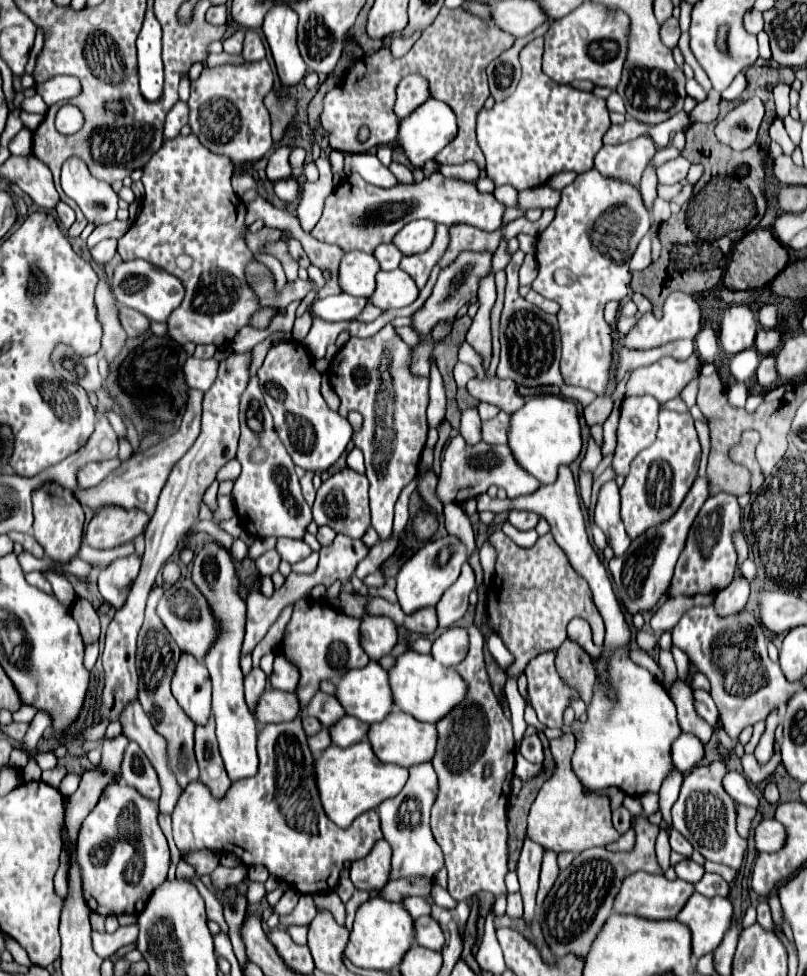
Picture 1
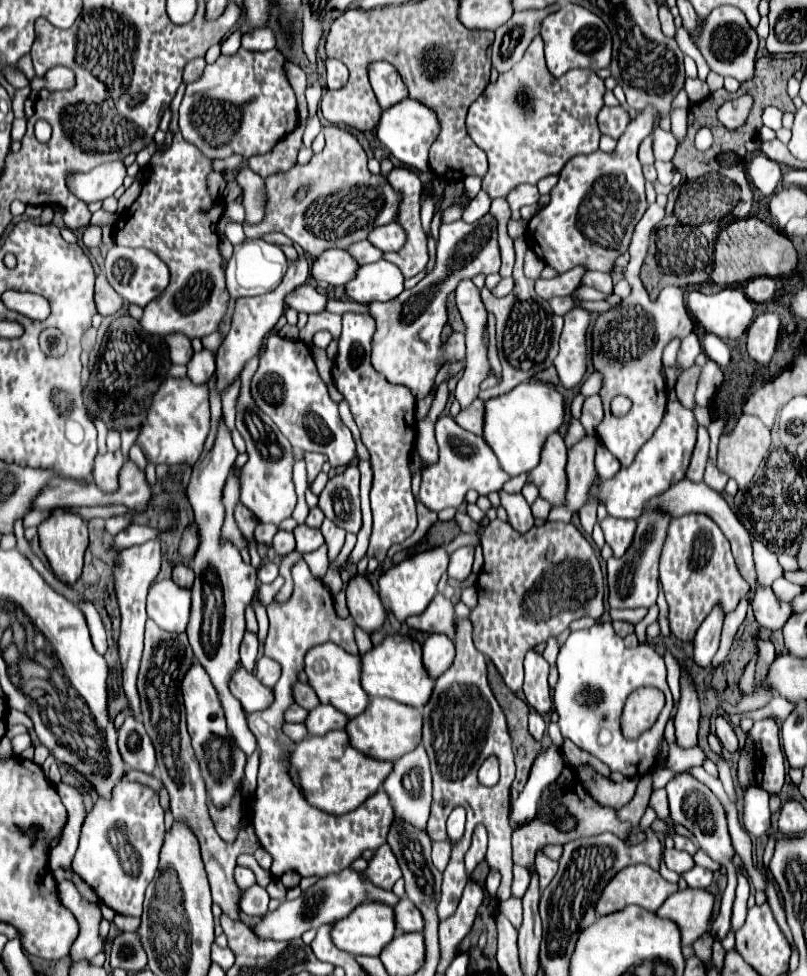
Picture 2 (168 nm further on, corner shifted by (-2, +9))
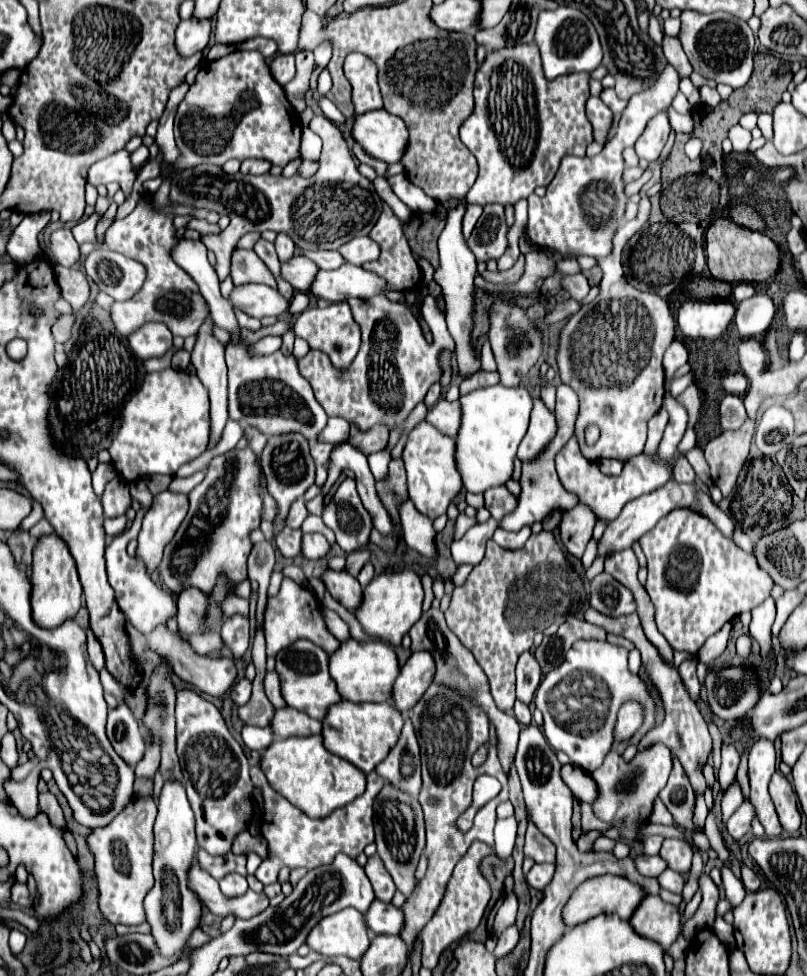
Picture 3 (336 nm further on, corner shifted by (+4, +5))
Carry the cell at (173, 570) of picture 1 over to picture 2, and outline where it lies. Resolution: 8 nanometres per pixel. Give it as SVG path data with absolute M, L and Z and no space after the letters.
M172 562L172 580L178 584L178 586L192 586L194 582L194 572L190 566L182 564L182 562Z

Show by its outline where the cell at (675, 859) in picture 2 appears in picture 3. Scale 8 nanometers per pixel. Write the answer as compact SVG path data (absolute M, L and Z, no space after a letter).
M642 854L642 856L634 858L634 864L636 864L636 870L642 876L654 876L656 878L660 872L666 870L666 864L664 864L664 860L660 856L646 856L646 854Z

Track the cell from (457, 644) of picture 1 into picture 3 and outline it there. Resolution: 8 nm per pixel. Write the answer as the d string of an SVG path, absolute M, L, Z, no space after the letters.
M414 652L408 662L400 668L394 682L392 704L402 714L412 710L412 706L424 696L428 686L434 682L434 658L428 652Z

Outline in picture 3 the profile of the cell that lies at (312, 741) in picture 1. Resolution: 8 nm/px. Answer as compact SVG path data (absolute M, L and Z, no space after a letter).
M244 726L242 728L242 742L250 750L266 750L274 740L274 734L270 728L256 728L256 726Z

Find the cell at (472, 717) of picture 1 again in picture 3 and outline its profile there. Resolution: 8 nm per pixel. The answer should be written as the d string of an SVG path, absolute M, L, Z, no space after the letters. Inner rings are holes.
M432 684L422 700L412 708L412 724L418 734L420 752L422 752L422 790L420 790L420 804L426 818L426 848L424 854L428 858L428 870L426 876L416 884L416 890L406 898L402 912L404 912L404 926L400 930L400 938L404 942L412 944L416 934L424 928L424 924L432 918L434 910L440 906L440 900L444 896L446 884L452 876L452 870L456 862L466 854L470 844L474 840L494 844L494 822L496 822L496 806L498 803L509 799L508 778L500 766L500 760L496 756L496 748L490 744L488 736L488 720L484 712L478 706L472 706L468 698L464 698L458 690ZM480 748L488 748L488 758L482 766L474 768L470 764L472 754ZM490 774L496 776L502 782L502 792L498 798L484 804L476 818L470 832L462 834L456 828L456 818L470 806L472 802L472 784L476 776Z

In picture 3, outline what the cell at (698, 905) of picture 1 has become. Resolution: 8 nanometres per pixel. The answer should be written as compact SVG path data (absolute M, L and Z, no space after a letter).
M644 896L628 922L636 934L668 950L680 934L680 920L676 906L664 902L660 896Z

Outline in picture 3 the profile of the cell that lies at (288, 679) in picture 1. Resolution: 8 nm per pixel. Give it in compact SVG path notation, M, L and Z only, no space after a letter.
M240 680L232 686L230 690L230 698L234 700L236 706L244 706L248 700L250 700L250 692L252 692L252 682L250 680Z

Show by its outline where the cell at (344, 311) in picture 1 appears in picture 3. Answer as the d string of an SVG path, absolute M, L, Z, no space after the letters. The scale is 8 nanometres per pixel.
M248 284L248 286L234 286L230 298L234 308L246 312L252 318L264 316L280 316L288 312L290 302L274 288L264 284Z

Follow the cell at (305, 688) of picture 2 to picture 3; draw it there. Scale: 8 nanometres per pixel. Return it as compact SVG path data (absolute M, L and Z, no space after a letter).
M266 672L266 676L264 676L264 692L266 692L268 700L272 702L272 706L284 708L284 698L280 696L280 680L278 680L276 672Z

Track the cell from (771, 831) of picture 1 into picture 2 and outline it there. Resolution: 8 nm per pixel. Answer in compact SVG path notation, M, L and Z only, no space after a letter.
M760 786L748 788L744 796L744 818L742 824L748 834L754 836L764 836L770 830L772 824L772 812L768 806L768 794Z

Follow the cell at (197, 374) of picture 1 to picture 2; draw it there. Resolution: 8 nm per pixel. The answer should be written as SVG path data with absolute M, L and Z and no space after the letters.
M170 334L170 336L164 336L166 342L168 342L168 348L170 348L170 358L174 364L182 364L182 366L188 366L190 358L194 356L194 348L190 344L190 338L186 338L184 334Z

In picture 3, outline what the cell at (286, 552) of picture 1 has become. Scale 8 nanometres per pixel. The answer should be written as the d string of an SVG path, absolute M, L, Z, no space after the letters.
M304 534L302 538L302 554L310 560L318 560L328 556L332 550L332 546L328 544L328 540L322 534Z

